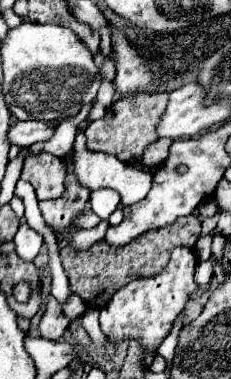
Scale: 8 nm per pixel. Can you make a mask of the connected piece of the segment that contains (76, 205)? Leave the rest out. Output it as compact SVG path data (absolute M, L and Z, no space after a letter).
M65 155L67 163L67 179L65 179L65 193L59 199L53 201L39 201L39 209L43 213L43 219L49 227L53 227L59 235L67 235L71 231L73 221L83 213L87 203L87 189L77 183L77 177L73 175L71 167L71 155Z

